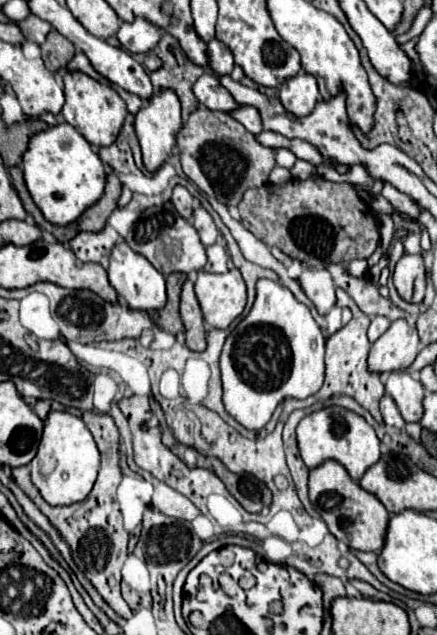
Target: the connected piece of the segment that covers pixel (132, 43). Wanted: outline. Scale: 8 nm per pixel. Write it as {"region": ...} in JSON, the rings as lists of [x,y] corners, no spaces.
{"region":[[[137,17],[133,23],[123,23],[117,31],[117,39],[131,53],[147,53],[161,39],[161,31],[149,21]]]}

